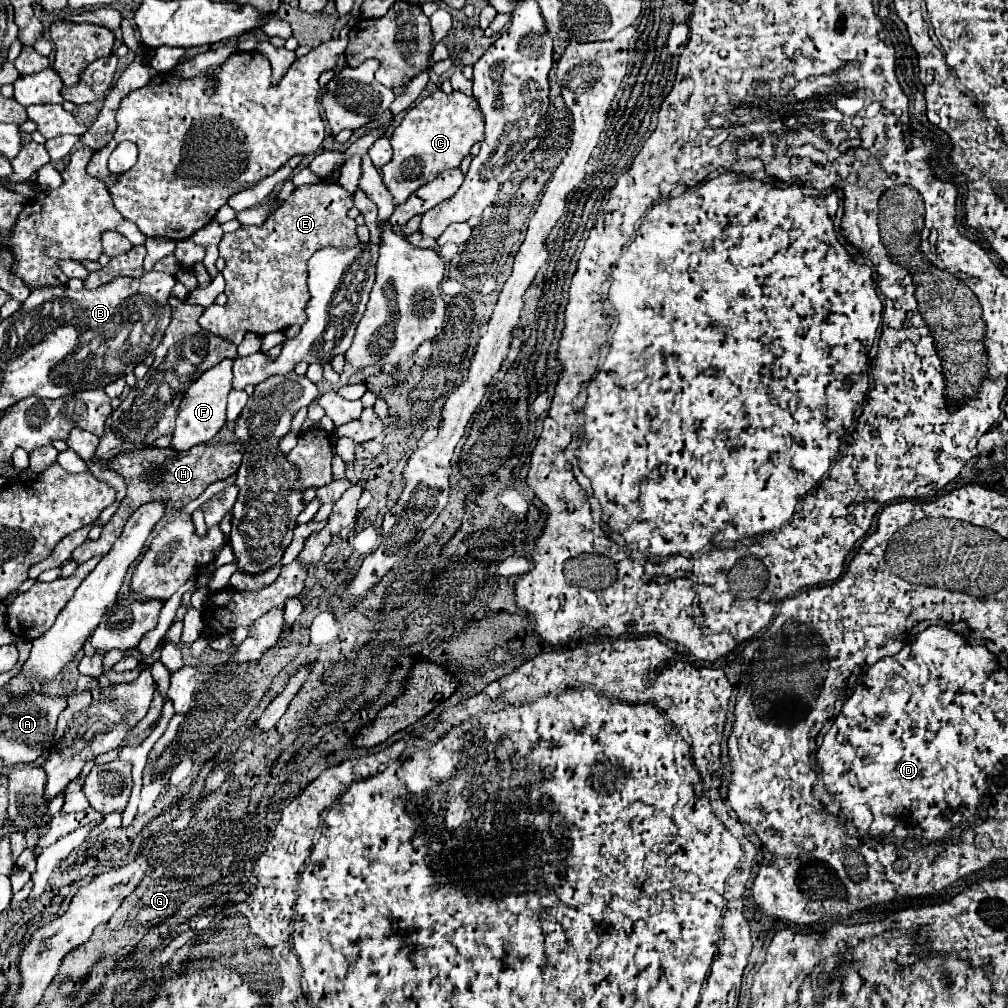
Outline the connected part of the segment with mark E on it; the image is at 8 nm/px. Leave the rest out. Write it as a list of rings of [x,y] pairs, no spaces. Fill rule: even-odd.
[[[318,181],[314,185],[302,185],[292,191],[292,195],[284,201],[280,209],[276,209],[260,227],[240,227],[234,233],[226,233],[220,241],[220,257],[226,259],[226,267],[222,271],[226,279],[226,305],[212,305],[208,307],[202,317],[198,319],[200,327],[240,345],[244,333],[252,331],[256,335],[266,335],[272,331],[284,331],[292,325],[304,325],[306,305],[308,305],[308,259],[322,247],[356,247],[356,221],[348,219],[348,209],[352,207],[352,193],[348,193],[336,181]]]

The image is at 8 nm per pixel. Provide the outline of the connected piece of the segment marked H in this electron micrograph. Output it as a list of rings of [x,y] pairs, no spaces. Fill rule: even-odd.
[[[204,443],[204,445],[196,445],[194,449],[188,449],[184,453],[174,451],[170,447],[164,447],[164,449],[142,447],[142,449],[136,449],[136,451],[124,451],[116,457],[112,457],[112,461],[108,461],[108,465],[110,465],[112,471],[116,471],[126,481],[128,493],[122,499],[118,511],[104,525],[100,539],[96,539],[96,541],[86,539],[80,547],[74,549],[72,559],[76,563],[84,563],[92,557],[106,555],[112,549],[114,541],[120,537],[120,533],[122,533],[126,521],[130,519],[130,515],[140,505],[150,503],[150,501],[162,501],[166,513],[180,509],[186,503],[200,497],[210,483],[214,483],[218,479],[226,479],[232,473],[236,473],[238,467],[240,467],[240,457],[242,457],[240,451],[232,443],[218,443],[218,445],[206,445]]]

